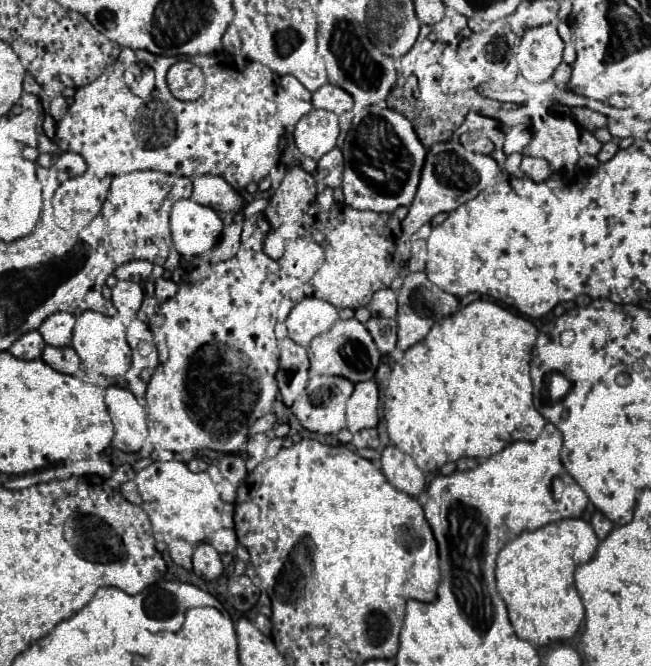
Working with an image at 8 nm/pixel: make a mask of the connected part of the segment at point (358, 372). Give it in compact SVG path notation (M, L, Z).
M354 317L352 319L338 319L330 331L314 337L308 347L308 357L310 357L312 371L324 373L324 375L340 375L340 377L346 377L354 383L374 379L376 369L382 359L380 349L376 347L372 335L368 335L366 325Z

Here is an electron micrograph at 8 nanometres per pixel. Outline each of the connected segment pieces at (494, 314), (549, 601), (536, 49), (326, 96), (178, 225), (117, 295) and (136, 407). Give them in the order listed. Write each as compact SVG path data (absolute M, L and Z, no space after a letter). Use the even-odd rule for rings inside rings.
M474 301L466 307L462 307L454 317L444 317L442 321L438 321L430 333L426 335L426 339L422 339L420 343L412 345L408 351L404 351L404 357L394 365L394 371L388 379L388 389L386 389L386 419L388 419L388 433L392 443L396 443L398 449L402 449L404 453L408 453L422 471L438 471L444 463L448 461L458 461L462 457L490 457L494 453L498 453L508 441L518 441L518 439L538 439L540 431L546 425L546 419L536 411L534 407L534 393L532 393L532 379L530 379L530 363L528 363L528 353L532 355L534 347L536 347L536 339L538 339L540 331L534 323L530 323L526 317L512 313L506 307L500 307L492 301Z
M562 519L536 531L524 531L502 547L496 565L498 591L508 605L510 623L520 639L542 647L576 635L584 619L584 605L574 587L574 571L580 563L592 559L598 545L600 539L588 521Z
M552 23L528 29L516 51L520 75L528 81L548 81L562 61L562 51L564 43Z
M326 83L314 93L312 105L316 109L326 109L326 111L332 111L336 115L350 111L354 107L352 97L342 87L336 87L334 83Z
M180 199L170 213L170 229L174 249L184 255L202 255L216 247L222 237L224 223L216 211L192 199Z
M118 281L112 287L112 303L118 309L118 313L124 317L134 319L140 309L142 299L144 299L144 291L134 281Z
M112 385L106 391L106 407L116 427L114 445L124 453L138 453L148 437L148 417L142 403L126 387Z

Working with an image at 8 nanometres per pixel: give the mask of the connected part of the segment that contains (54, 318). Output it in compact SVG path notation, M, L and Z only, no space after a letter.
M58 311L58 313L52 313L50 317L46 317L38 331L48 345L66 347L66 345L70 345L70 339L72 339L74 321L76 321L74 315Z

